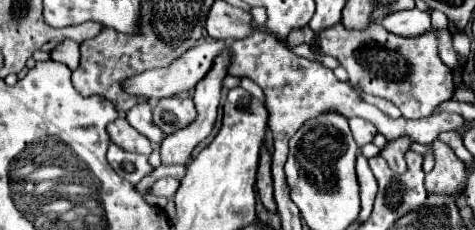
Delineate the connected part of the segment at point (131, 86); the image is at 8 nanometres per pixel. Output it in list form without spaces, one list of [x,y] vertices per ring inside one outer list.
[[[210,41],[210,43],[202,43],[198,47],[192,47],[190,51],[186,51],[180,59],[176,59],[170,67],[162,67],[162,69],[152,69],[152,71],[144,71],[136,77],[126,79],[126,83],[122,83],[122,89],[132,95],[132,97],[142,97],[148,101],[160,101],[162,97],[172,97],[178,95],[182,91],[190,91],[212,67],[214,57],[226,47],[224,41]]]

